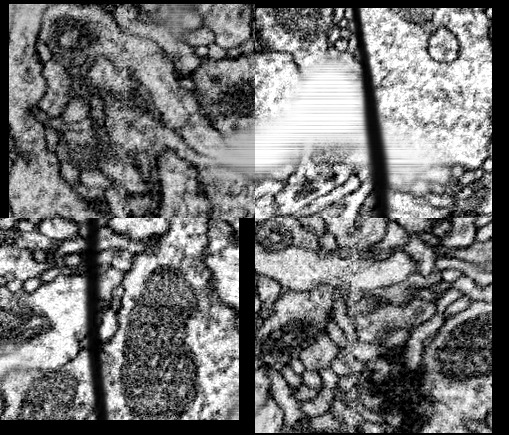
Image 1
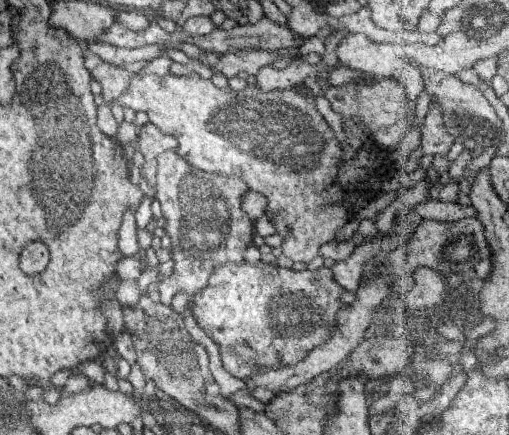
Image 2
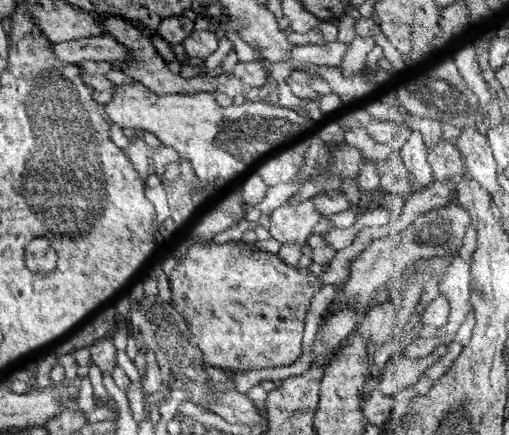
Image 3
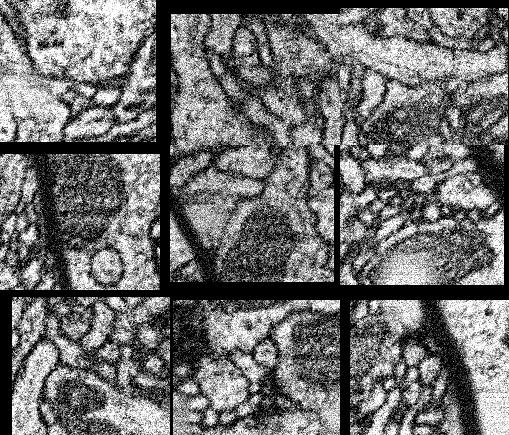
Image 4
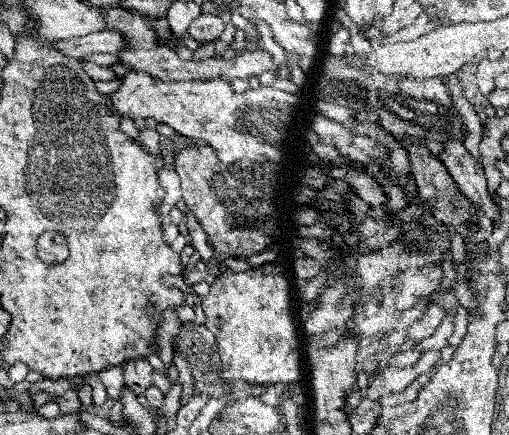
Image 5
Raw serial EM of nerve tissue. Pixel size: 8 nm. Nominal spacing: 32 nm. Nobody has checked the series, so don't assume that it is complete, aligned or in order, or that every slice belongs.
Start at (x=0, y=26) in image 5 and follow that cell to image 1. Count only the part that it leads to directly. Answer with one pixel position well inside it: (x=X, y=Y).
(x=219, y=235)

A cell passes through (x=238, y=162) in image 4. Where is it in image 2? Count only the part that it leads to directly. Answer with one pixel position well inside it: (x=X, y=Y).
(x=84, y=19)

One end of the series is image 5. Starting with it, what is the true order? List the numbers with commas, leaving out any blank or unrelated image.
5, 3, 4, 1, 2

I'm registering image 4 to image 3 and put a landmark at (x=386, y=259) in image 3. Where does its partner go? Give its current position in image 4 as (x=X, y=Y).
(x=135, y=419)

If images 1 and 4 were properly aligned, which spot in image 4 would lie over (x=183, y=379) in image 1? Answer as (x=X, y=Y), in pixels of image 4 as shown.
(x=104, y=190)

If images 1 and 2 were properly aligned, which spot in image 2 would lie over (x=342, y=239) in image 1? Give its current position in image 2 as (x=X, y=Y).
(x=411, y=25)

